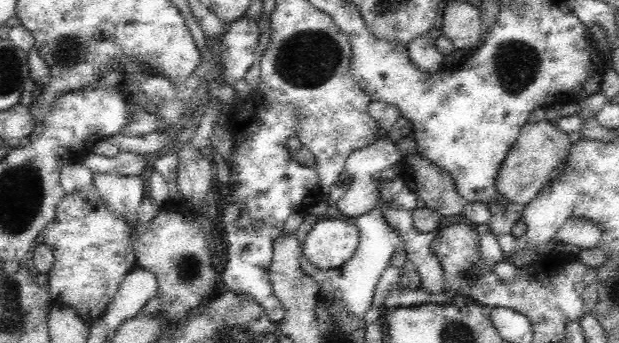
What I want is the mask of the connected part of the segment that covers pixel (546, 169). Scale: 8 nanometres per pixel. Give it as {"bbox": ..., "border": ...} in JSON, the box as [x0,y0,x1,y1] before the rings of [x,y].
{"bbox":[496,120,572,207],"border":[[[542,120],[537,123],[526,122],[514,145],[508,151],[504,163],[496,178],[496,189],[509,203],[518,203],[523,207],[532,201],[536,194],[558,177],[560,169],[568,159],[572,142],[568,134],[560,130],[554,121]]]}

